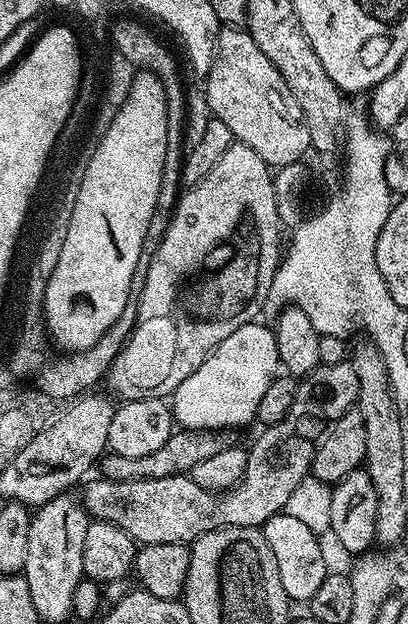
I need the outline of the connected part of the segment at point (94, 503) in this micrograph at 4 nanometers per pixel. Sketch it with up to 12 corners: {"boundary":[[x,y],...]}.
{"boundary":[[350,360],[318,365],[247,449],[231,489],[190,475],[82,486],[140,546],[259,529],[359,399]]}

